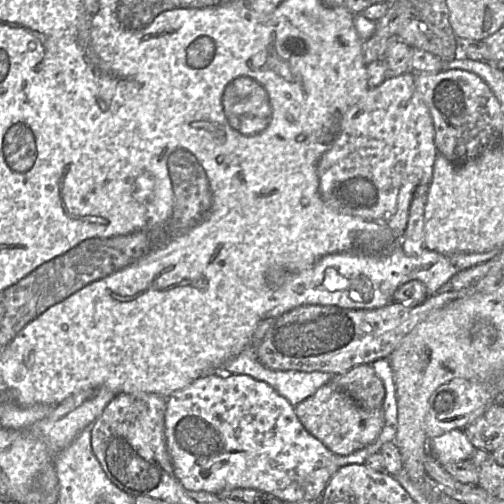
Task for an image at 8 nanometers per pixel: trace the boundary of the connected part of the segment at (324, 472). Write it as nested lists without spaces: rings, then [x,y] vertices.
[[[228,373],[208,374],[196,379],[187,387],[171,394],[166,399],[165,438],[174,474],[181,484],[190,491],[206,491],[218,495],[225,490],[243,488],[272,494],[283,502],[320,502],[329,480],[339,469],[336,464],[335,454],[304,428],[295,413],[294,406],[267,383],[255,380],[249,375]]]

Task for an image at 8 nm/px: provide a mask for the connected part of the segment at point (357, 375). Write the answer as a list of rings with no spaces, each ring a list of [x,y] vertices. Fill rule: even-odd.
[[[370,364],[355,366],[345,374],[333,376],[330,382],[350,395],[363,409],[382,408],[385,389]]]

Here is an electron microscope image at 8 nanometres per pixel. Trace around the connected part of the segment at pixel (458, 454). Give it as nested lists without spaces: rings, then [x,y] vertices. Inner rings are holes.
[[[453,429],[441,436],[428,439],[428,453],[442,466],[470,459],[476,448],[460,429]]]

